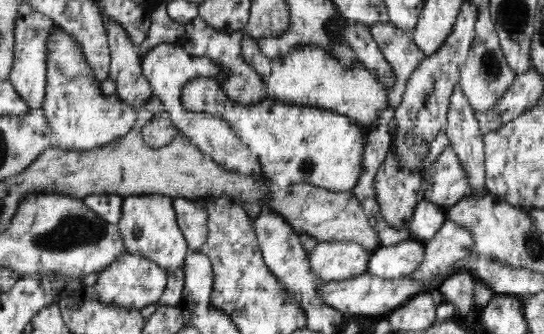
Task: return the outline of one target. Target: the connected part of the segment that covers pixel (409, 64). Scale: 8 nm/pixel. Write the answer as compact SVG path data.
M390 21L376 22L369 27L373 39L395 71L395 84L387 95L387 104L396 109L402 101L405 82L425 56L416 48L411 32L396 27Z

